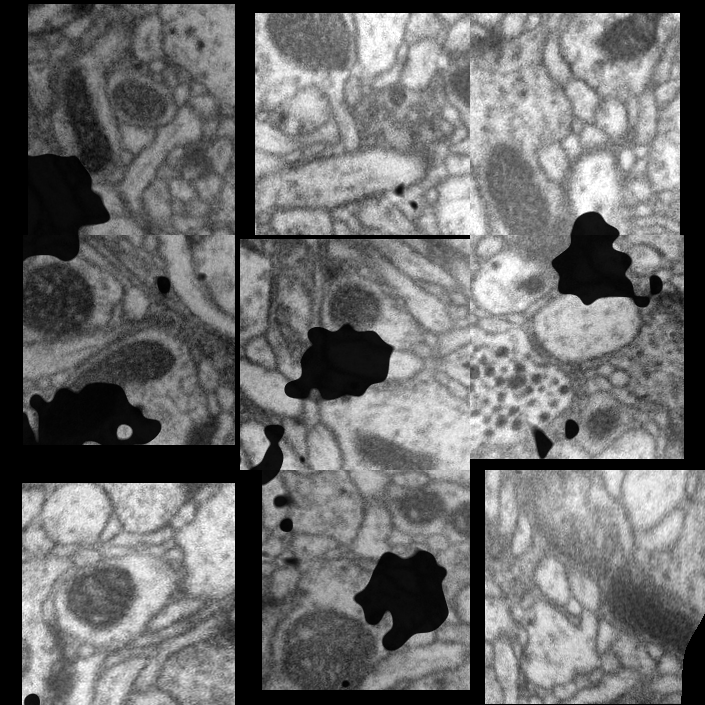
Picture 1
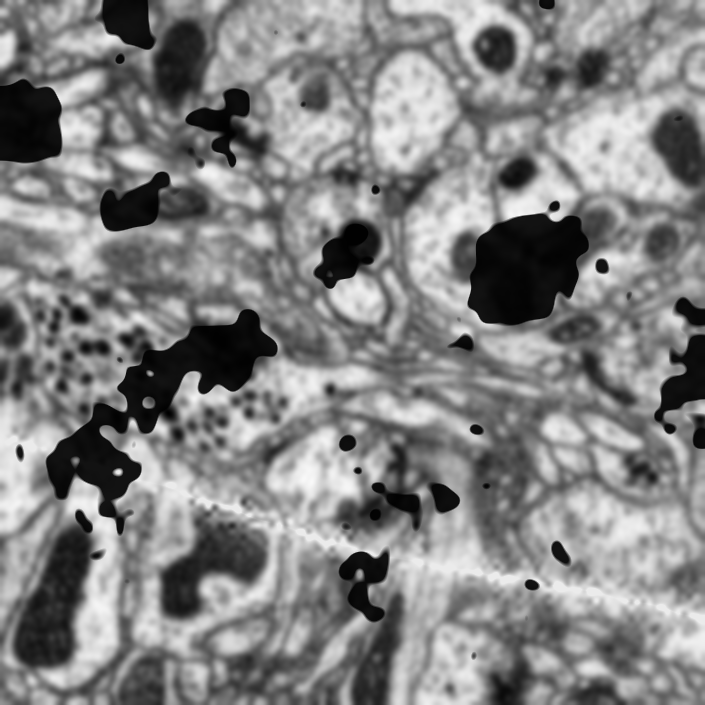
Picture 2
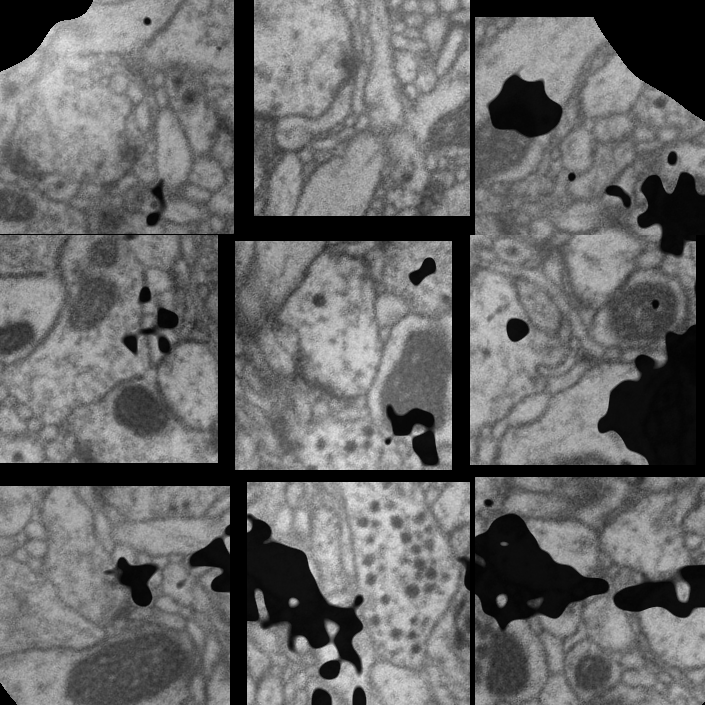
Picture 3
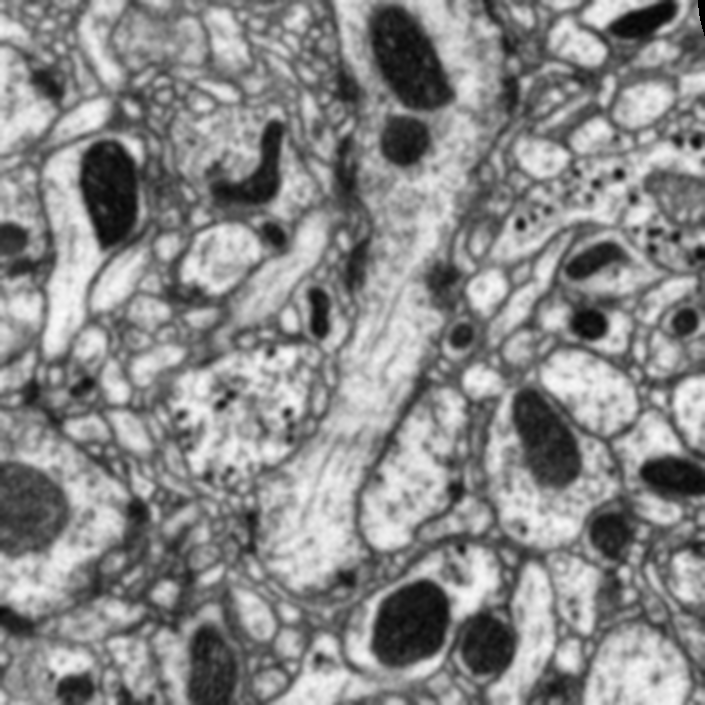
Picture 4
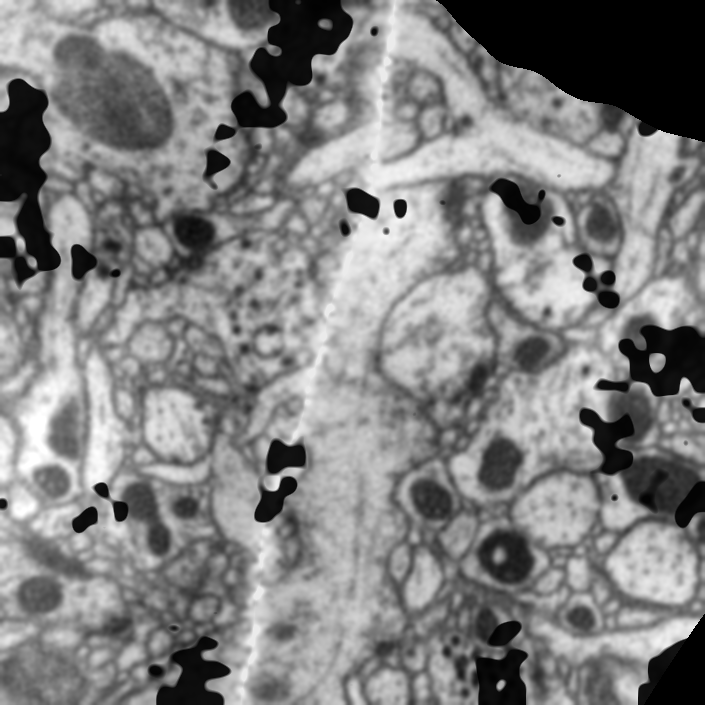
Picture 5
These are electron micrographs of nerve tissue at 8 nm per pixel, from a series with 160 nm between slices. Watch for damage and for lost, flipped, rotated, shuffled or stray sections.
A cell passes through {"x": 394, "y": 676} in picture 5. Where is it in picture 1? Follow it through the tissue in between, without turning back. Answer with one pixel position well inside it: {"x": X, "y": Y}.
{"x": 651, "y": 487}

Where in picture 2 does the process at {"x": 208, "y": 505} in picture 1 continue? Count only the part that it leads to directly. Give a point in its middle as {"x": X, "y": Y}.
{"x": 411, "y": 112}

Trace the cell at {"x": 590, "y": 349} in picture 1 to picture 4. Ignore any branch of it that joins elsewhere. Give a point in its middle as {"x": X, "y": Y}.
{"x": 598, "y": 396}

